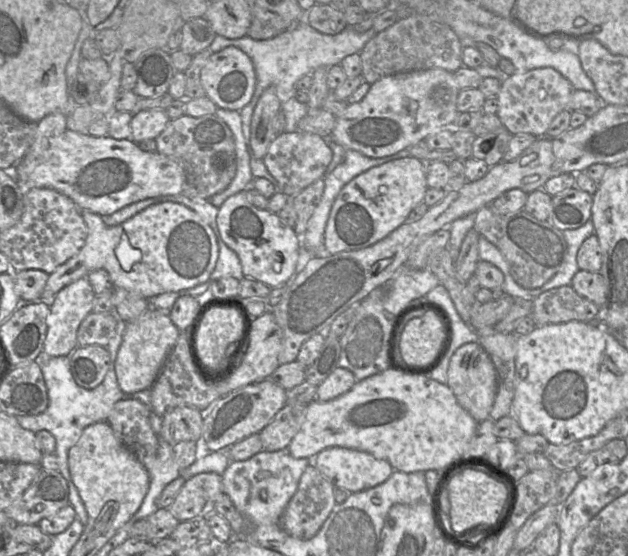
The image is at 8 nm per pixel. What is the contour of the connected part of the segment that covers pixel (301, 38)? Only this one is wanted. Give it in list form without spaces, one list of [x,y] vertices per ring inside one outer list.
[[[305,20],[282,32],[280,35],[265,40],[255,40],[246,35],[239,39],[229,39],[217,35],[209,46],[212,53],[219,52],[226,47],[234,46],[245,52],[253,62],[256,71],[256,87],[251,101],[239,112],[242,119],[244,141],[250,154],[250,166],[254,178],[266,178],[277,189],[277,180],[269,173],[263,159],[254,156],[251,149],[251,120],[255,107],[262,93],[270,86],[274,86],[277,96],[282,103],[281,110],[286,118],[285,132],[297,131],[298,122],[307,115],[307,104],[294,98],[297,91],[296,82],[307,74],[311,74],[319,67],[340,65],[341,61],[352,54],[360,53],[366,43],[375,35],[373,28],[366,32],[357,32],[353,27],[347,27],[338,34],[323,34],[311,27]]]

